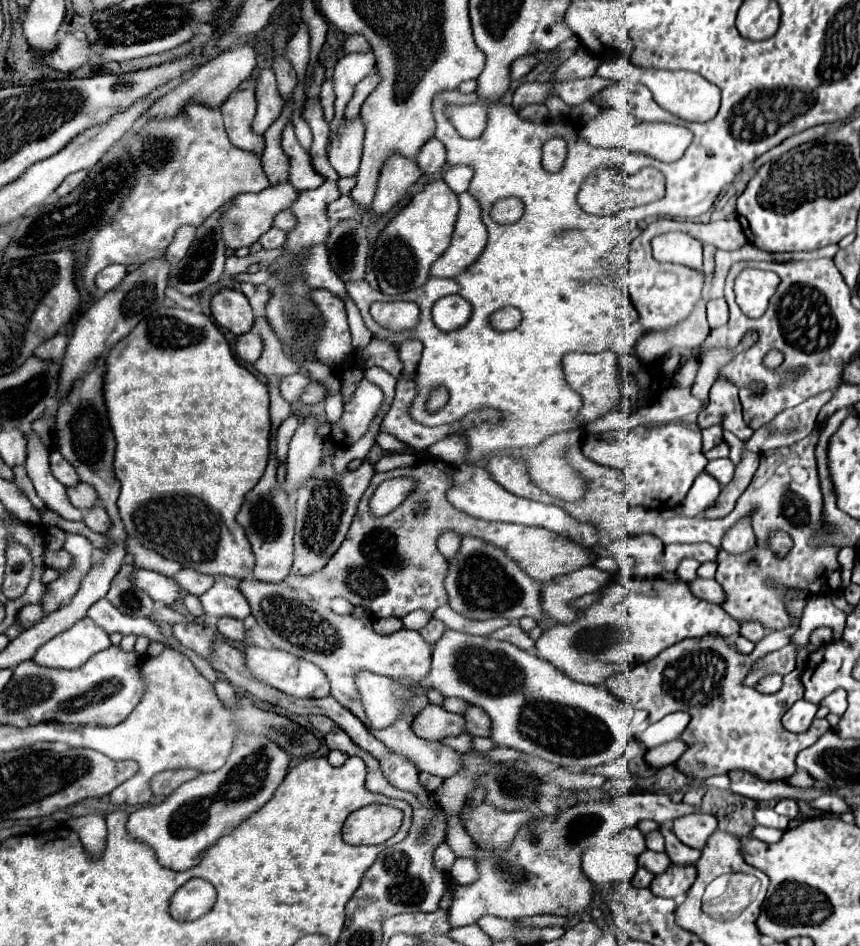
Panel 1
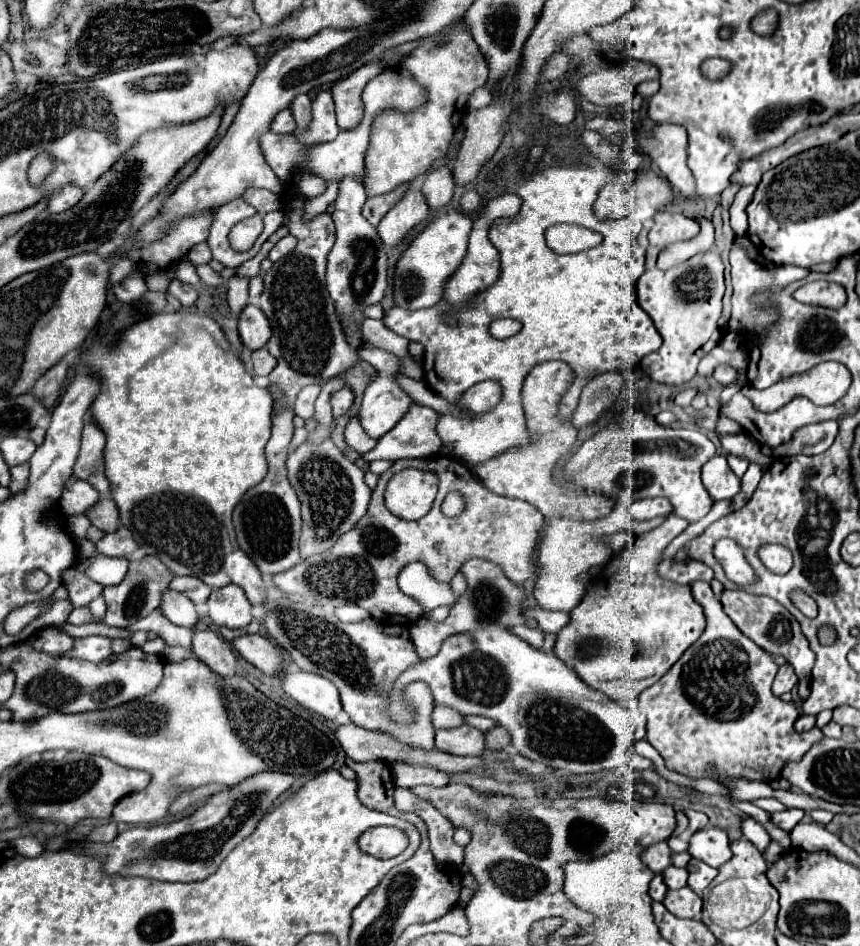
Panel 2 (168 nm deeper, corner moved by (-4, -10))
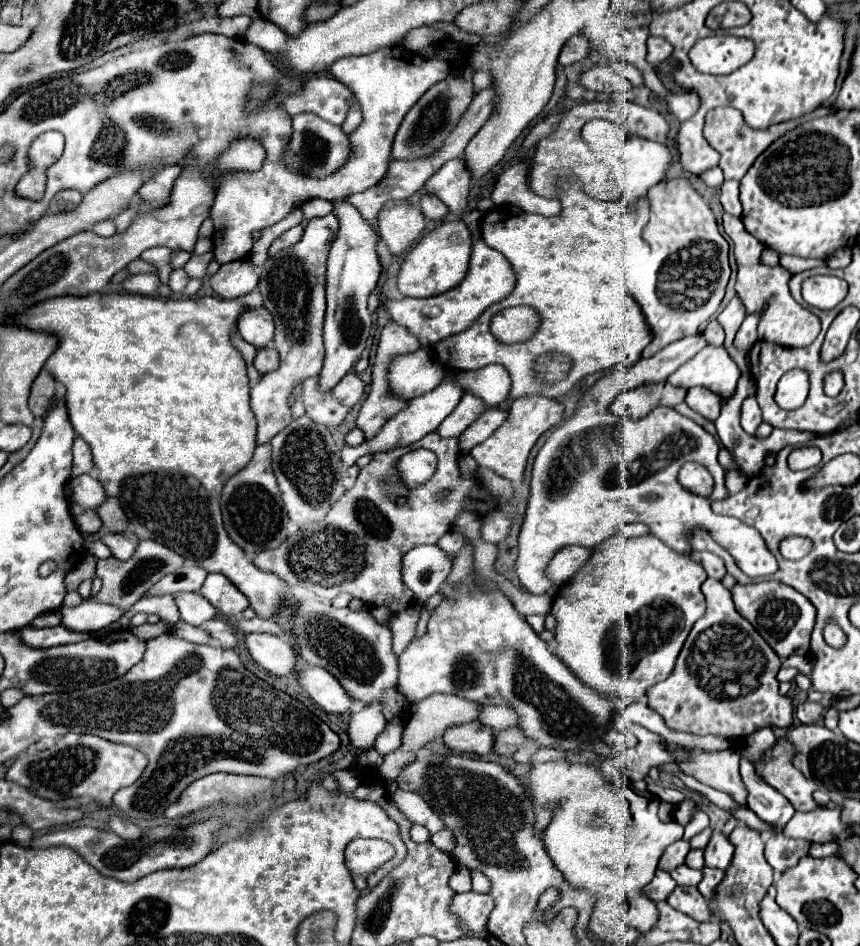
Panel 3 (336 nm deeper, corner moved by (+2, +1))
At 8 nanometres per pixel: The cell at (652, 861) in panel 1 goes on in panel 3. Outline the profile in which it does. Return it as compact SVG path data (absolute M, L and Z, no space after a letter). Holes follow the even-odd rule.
M678 866L674 870L670 870L670 876L680 884L680 886L696 886L702 880L702 872L700 870L692 870L688 866Z

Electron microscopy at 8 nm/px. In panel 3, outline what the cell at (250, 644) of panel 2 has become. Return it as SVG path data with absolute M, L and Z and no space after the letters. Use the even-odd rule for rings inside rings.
M246 634L246 648L256 664L276 676L286 676L294 670L294 648L276 634Z

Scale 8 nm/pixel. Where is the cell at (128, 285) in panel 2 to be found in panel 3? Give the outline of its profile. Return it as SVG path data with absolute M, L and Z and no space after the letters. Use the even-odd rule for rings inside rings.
M136 274L136 276L128 276L122 282L122 288L130 294L140 294L140 296L152 296L156 294L160 280L156 274Z

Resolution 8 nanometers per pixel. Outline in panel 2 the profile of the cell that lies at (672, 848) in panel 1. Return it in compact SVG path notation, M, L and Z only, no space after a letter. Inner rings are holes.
M692 859L690 863L688 863L688 873L690 873L690 877L688 877L688 887L694 891L694 893L702 893L710 883L712 883L712 879L718 875L718 869L712 869L712 867L708 867L706 863L700 863L698 859Z

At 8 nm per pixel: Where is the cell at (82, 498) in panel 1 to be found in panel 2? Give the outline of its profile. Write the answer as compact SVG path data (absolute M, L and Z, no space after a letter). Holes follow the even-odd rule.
M104 497L102 503L98 503L96 509L88 511L86 515L92 521L92 525L102 529L104 533L118 531L118 527L120 527L120 513L118 513L116 503L112 503L110 497Z

